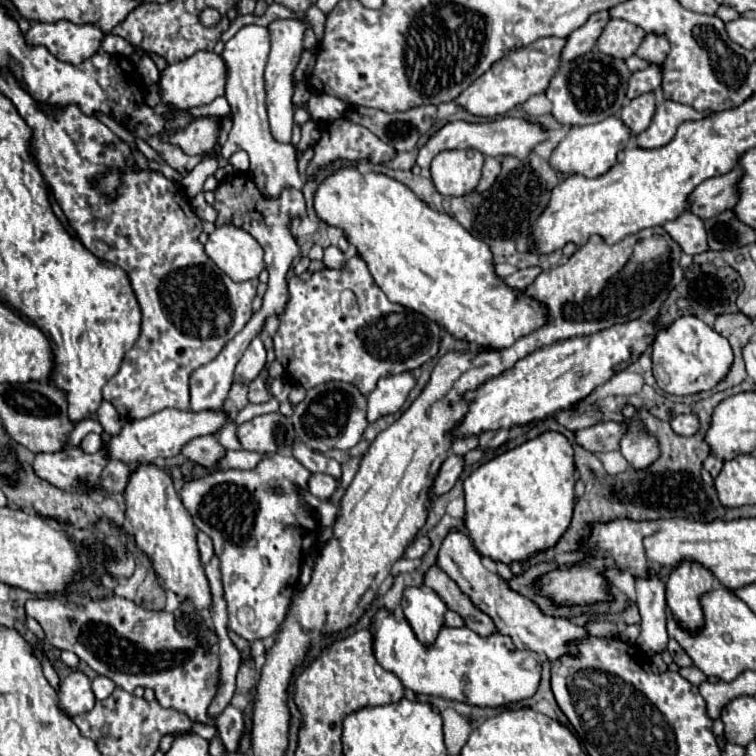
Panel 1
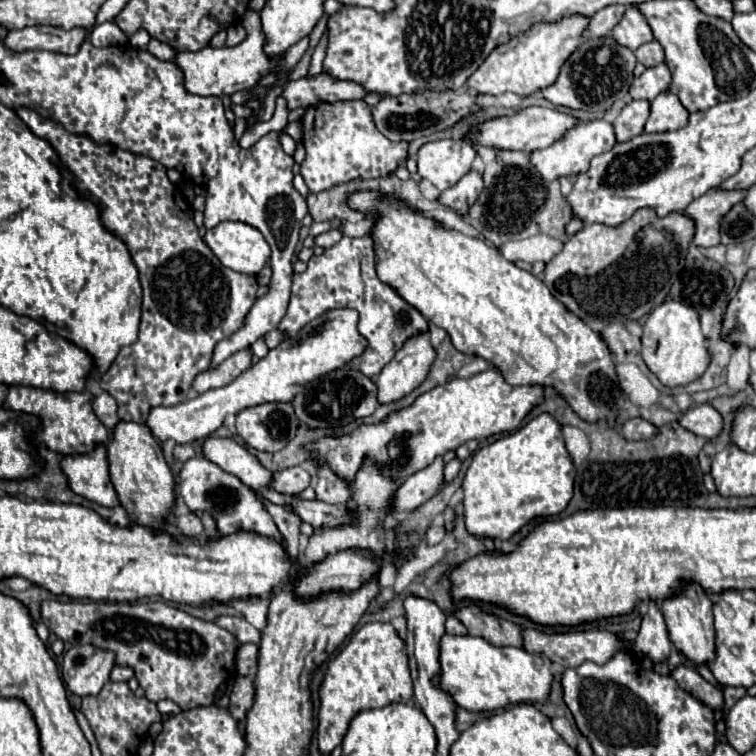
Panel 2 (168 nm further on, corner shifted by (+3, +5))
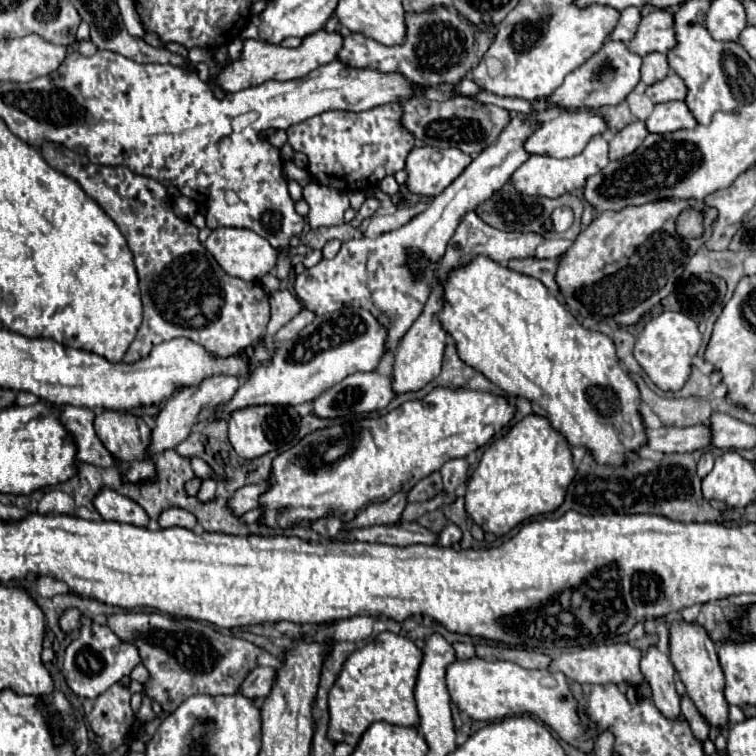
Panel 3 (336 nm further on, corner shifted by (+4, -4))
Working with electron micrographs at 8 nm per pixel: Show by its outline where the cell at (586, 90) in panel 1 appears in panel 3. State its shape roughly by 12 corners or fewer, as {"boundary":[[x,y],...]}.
{"boundary":[[607,41],[571,71],[559,107],[619,105],[639,83],[643,59]]}

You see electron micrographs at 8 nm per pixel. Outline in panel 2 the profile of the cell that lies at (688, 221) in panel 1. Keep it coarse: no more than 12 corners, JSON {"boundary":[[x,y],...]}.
{"boundary":[[708,190],[686,206],[694,246],[720,244],[720,220],[746,190]]}

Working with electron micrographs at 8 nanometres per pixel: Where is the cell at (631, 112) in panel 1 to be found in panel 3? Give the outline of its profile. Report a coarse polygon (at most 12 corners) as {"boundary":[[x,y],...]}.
{"boundary":[[643,121],[627,125],[609,141],[609,159],[623,159],[643,143]]}

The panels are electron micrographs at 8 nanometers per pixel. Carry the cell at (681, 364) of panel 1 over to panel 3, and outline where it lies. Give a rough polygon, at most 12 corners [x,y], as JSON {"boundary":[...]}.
{"boundary":[[675,311],[653,317],[633,355],[663,391],[691,373],[703,335]]}

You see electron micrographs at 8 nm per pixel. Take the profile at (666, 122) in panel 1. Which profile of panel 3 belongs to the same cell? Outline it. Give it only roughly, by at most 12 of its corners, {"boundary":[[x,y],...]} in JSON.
{"boundary":[[683,101],[655,105],[651,133],[693,129],[697,121]]}

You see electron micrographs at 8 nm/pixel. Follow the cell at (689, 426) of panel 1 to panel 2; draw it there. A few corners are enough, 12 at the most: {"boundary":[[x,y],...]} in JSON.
{"boundary":[[710,404],[684,412],[682,428],[704,438],[722,430],[722,418]]}

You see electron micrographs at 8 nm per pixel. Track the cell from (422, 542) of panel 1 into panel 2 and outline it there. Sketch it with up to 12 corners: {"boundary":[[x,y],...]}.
{"boundary":[[440,526],[426,530],[428,546],[440,544],[446,530]]}

